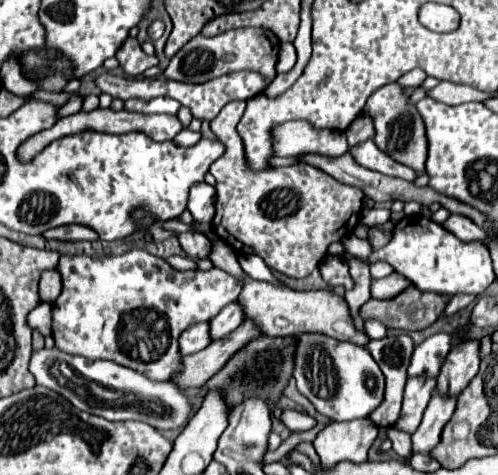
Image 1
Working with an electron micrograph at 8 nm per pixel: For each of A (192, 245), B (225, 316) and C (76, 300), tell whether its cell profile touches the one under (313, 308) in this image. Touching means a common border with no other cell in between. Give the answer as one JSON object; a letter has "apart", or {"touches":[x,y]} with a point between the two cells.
{"A":{"touches":[211,243]},"B":{"touches":[241,309]},"C":{"touches":[231,275]}}

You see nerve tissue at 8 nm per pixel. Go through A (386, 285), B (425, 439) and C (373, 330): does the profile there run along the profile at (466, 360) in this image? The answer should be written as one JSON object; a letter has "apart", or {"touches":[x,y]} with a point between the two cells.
{"A":"apart","B":{"touches":[445,396]},"C":"apart"}

